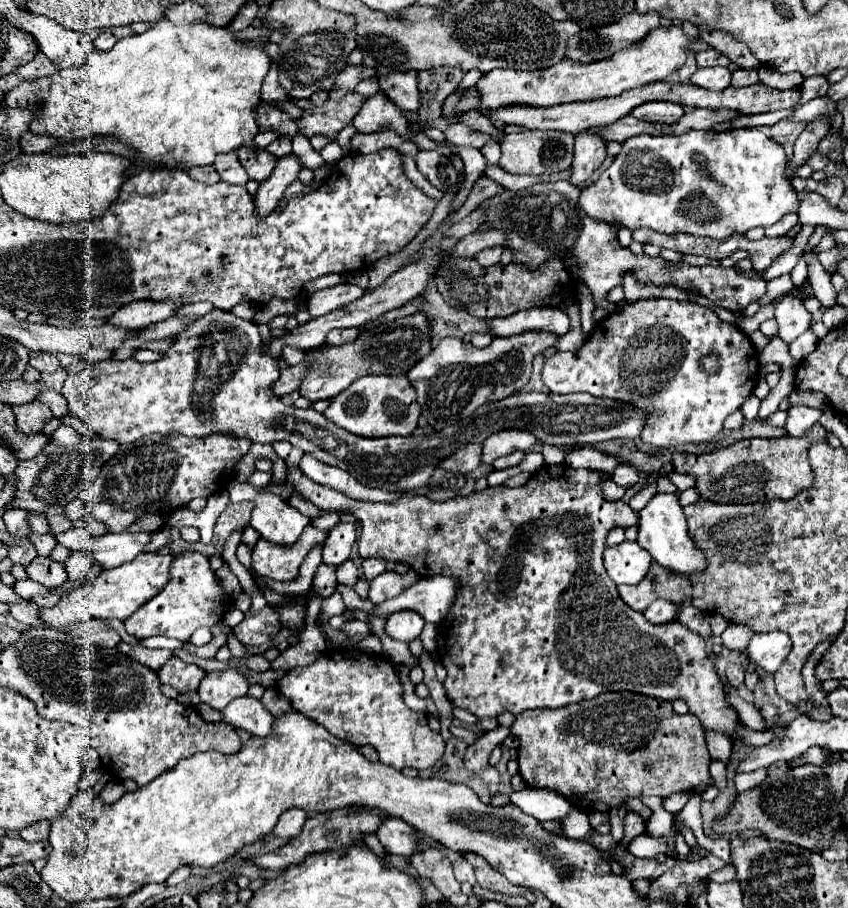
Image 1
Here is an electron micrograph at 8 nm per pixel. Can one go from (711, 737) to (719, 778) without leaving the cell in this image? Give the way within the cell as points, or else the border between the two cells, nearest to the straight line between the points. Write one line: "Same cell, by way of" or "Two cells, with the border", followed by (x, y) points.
Two cells, with the border (711, 761), (720, 761), (727, 766)

